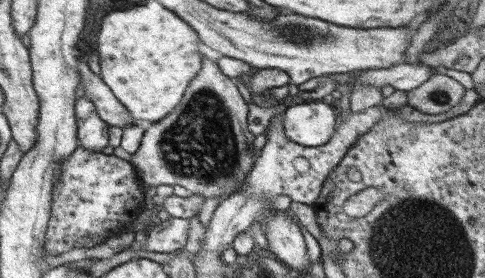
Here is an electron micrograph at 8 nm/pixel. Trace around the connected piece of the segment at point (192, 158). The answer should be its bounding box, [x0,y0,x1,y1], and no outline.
[131,56,256,199]

